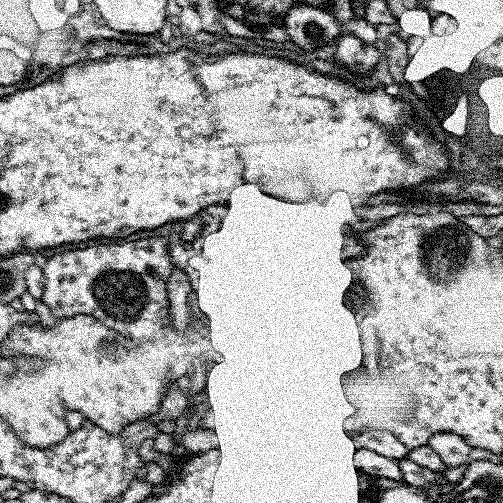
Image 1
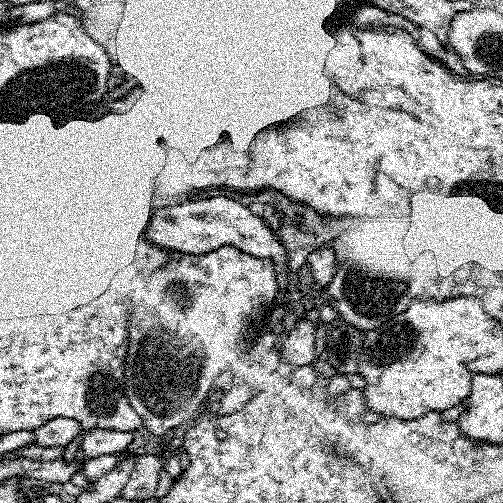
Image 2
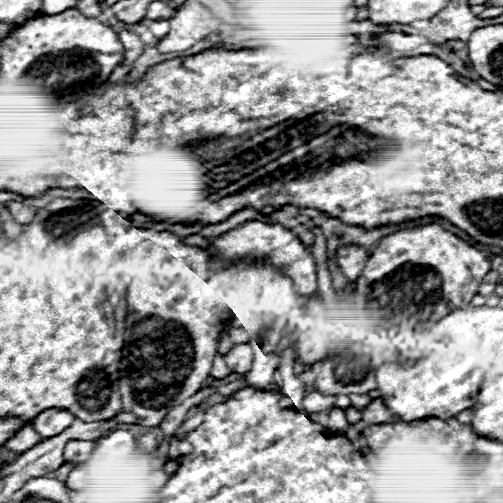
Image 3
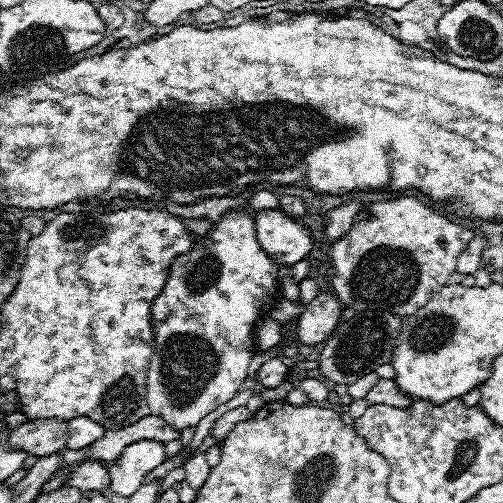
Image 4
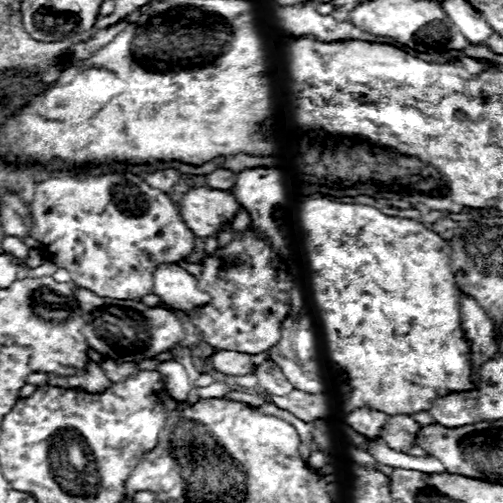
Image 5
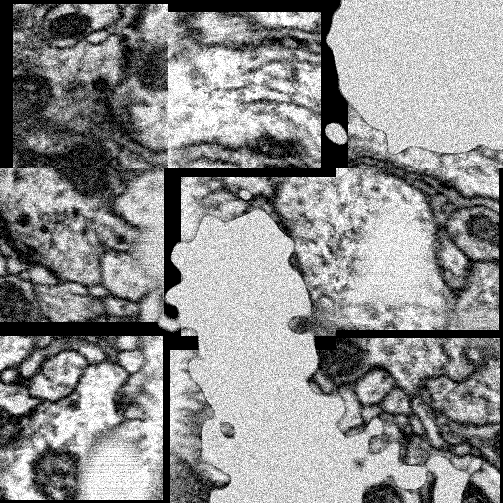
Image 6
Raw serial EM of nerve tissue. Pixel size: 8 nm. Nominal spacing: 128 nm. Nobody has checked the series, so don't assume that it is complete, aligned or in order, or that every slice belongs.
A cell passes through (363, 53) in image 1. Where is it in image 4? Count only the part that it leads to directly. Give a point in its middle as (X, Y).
(172, 0)

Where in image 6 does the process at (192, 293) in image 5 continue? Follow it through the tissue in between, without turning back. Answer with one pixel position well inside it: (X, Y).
(123, 275)

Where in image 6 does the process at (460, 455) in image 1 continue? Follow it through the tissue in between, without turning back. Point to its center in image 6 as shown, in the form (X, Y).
(373, 390)

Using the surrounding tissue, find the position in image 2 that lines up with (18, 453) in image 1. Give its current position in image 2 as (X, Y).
(497, 457)

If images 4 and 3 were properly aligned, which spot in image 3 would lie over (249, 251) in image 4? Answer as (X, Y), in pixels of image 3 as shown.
(273, 268)

